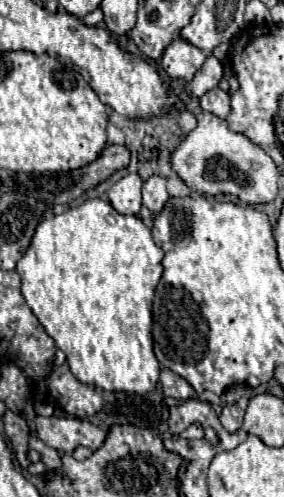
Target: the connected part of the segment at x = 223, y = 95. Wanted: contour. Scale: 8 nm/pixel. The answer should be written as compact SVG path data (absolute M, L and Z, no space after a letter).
M214 87L200 97L200 107L202 107L202 111L208 111L220 119L226 119L226 115L230 113L230 95L226 91Z

